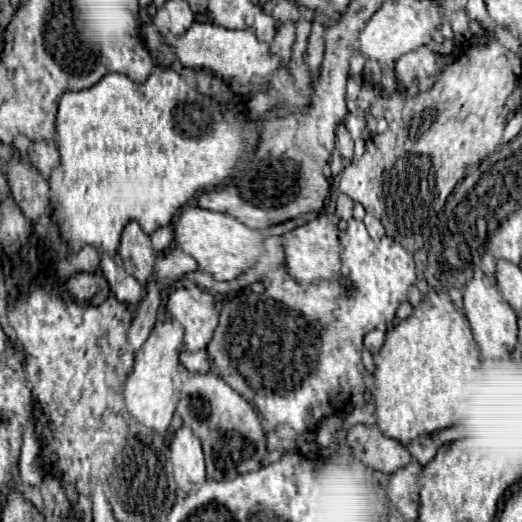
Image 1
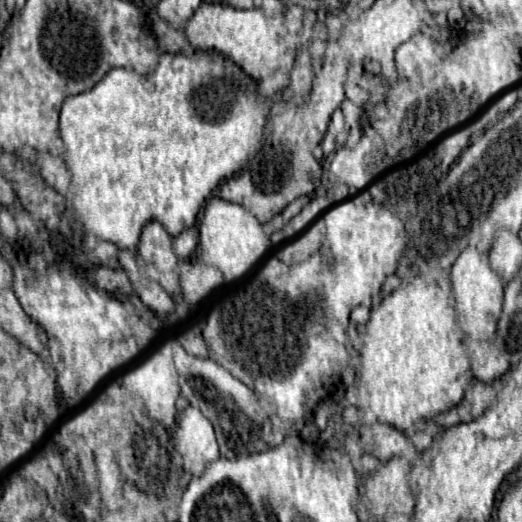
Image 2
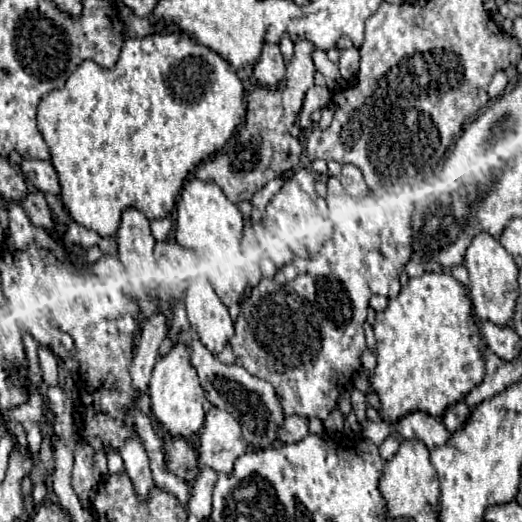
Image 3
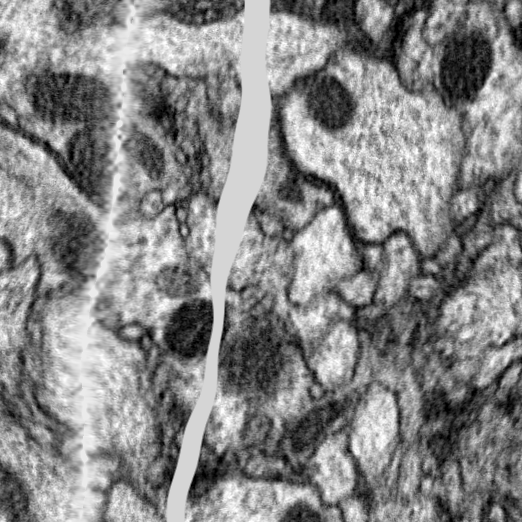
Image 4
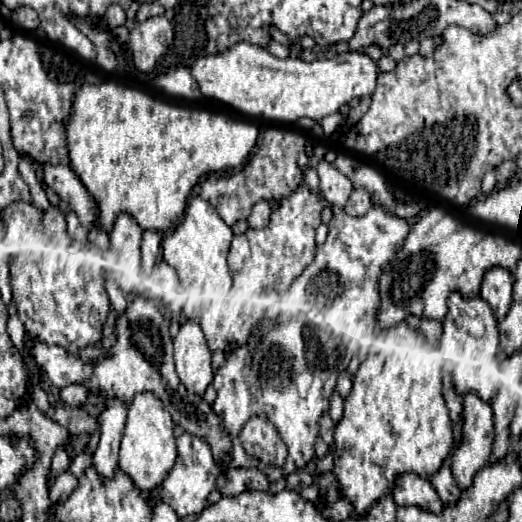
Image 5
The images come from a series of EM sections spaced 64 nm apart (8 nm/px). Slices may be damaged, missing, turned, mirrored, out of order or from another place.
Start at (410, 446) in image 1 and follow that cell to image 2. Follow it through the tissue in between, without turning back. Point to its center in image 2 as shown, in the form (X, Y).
(423, 437)

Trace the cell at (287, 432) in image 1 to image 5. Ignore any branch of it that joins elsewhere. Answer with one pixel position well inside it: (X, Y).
(231, 483)

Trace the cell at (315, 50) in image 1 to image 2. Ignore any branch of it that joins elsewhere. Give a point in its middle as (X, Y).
(317, 49)

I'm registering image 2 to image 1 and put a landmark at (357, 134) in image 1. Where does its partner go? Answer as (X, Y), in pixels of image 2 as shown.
(354, 119)

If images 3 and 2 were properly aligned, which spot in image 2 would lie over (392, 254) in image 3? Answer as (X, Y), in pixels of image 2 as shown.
(377, 268)

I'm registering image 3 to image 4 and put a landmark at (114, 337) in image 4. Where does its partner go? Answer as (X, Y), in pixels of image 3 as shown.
(392, 308)

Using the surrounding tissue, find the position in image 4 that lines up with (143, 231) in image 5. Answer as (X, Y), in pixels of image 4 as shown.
(385, 244)

